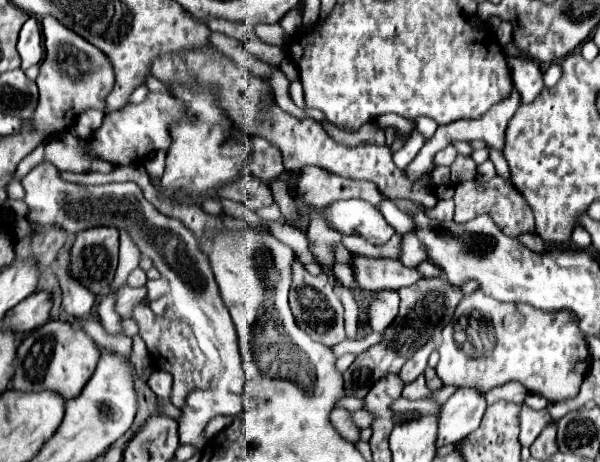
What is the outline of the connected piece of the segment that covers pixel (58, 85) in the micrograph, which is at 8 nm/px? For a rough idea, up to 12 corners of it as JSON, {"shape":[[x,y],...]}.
{"shape":[[54,16],[32,120],[60,134],[104,110],[112,66]]}

